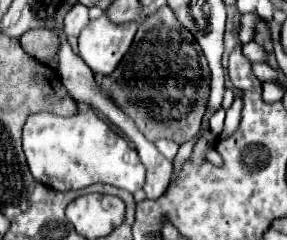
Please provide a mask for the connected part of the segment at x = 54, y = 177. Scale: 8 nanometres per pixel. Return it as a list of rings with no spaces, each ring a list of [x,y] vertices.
[[[76,101],[76,107],[78,113],[72,117],[60,117],[52,113],[36,113],[28,117],[22,133],[22,145],[32,177],[54,189],[60,189],[62,185],[66,185],[66,189],[82,189],[94,183],[124,187],[130,193],[142,189],[144,165],[140,163],[138,153],[124,137],[114,133],[94,113],[92,105]]]

